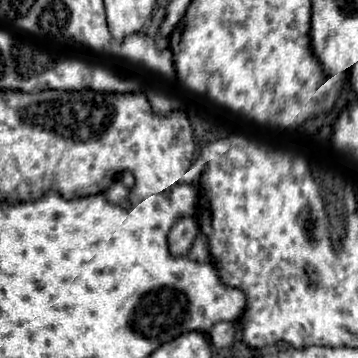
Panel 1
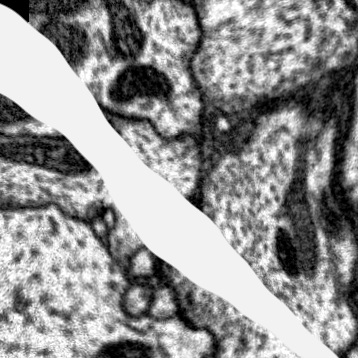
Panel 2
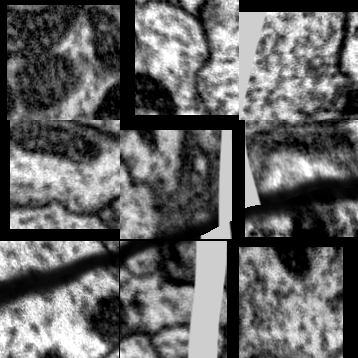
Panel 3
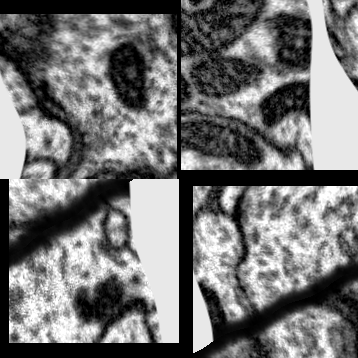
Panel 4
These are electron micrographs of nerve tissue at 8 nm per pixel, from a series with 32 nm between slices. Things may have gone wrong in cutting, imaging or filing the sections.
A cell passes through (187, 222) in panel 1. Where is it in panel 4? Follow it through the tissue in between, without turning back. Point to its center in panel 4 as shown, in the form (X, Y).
(116, 227)

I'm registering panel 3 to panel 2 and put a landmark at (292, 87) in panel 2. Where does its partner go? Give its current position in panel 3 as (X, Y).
(293, 120)

